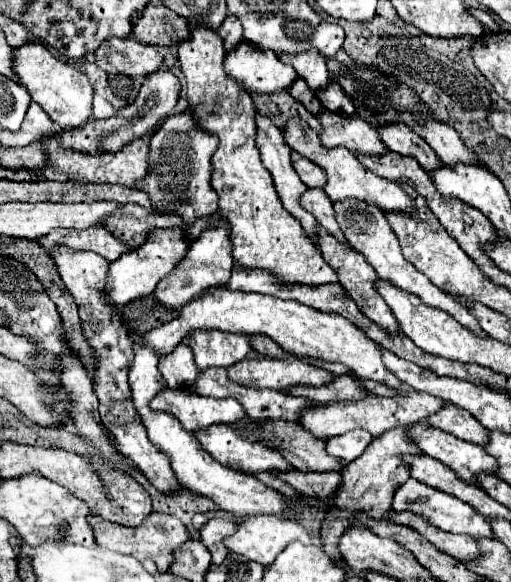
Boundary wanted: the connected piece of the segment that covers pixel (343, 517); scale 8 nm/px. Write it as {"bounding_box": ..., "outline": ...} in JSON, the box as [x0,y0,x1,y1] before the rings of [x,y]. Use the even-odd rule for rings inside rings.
{"bounding_box":[322,426,424,560],"outline":[[[412,426],[384,432],[380,438],[376,438],[368,446],[368,450],[364,450],[362,456],[352,460],[348,464],[348,468],[342,470],[342,486],[332,498],[334,510],[326,514],[330,524],[322,528],[322,546],[326,550],[326,554],[332,556],[334,560],[342,558],[338,548],[336,548],[336,544],[338,544],[338,538],[340,538],[342,530],[346,530],[354,522],[352,520],[352,512],[362,510],[362,512],[366,512],[372,518],[382,518],[384,512],[392,508],[392,498],[394,498],[396,488],[410,478],[410,470],[408,470],[408,464],[404,462],[404,456],[408,456],[408,454],[410,456],[422,456],[424,454],[416,446],[416,442],[410,442],[412,440],[412,438],[408,438],[408,430],[410,428]]]}

